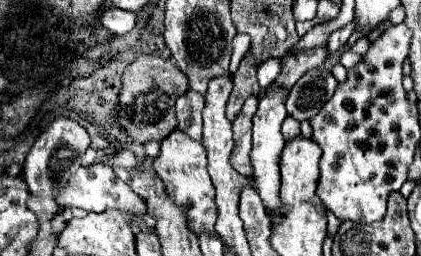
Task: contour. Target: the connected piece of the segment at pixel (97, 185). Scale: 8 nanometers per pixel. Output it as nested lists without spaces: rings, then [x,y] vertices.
[[[92,164],[86,168],[78,168],[76,176],[70,180],[70,184],[60,192],[58,196],[58,206],[64,208],[82,208],[86,212],[104,212],[108,208],[116,208],[120,212],[132,214],[141,218],[149,228],[154,228],[154,218],[147,216],[146,204],[142,198],[138,198],[128,184],[124,184],[108,164]]]

